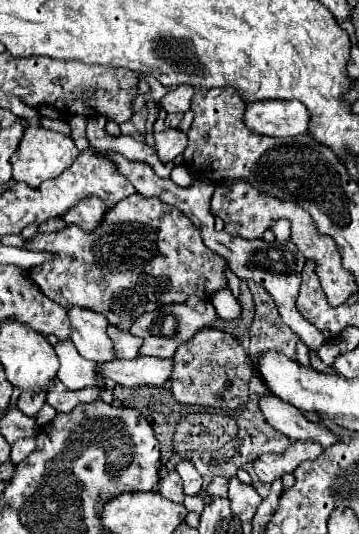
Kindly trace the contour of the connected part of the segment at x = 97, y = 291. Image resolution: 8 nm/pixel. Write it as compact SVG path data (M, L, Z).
M132 194L130 198L118 202L106 214L102 226L98 226L94 234L78 230L78 226L66 226L60 232L36 234L30 244L26 244L26 248L58 254L54 262L46 262L46 266L34 266L34 270L28 270L28 276L48 298L60 306L74 304L100 312L110 324L120 326L122 330L128 330L144 312L174 302L186 302L190 296L206 300L212 298L216 290L222 290L222 286L228 286L226 260L218 258L218 254L206 248L200 238L200 230L188 220L188 216L184 216L176 206L164 204L160 198L144 198L142 194Z

